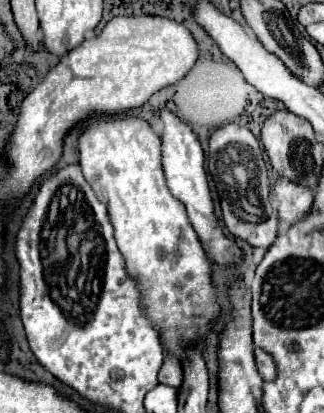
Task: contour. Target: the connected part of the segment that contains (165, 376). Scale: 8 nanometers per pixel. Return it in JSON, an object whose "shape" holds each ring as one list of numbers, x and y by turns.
{"shape":[[164,356,164,364,162,364,160,372,158,372,158,382,178,390,182,386,182,378,184,378,184,372,182,372,180,364,176,360]]}

